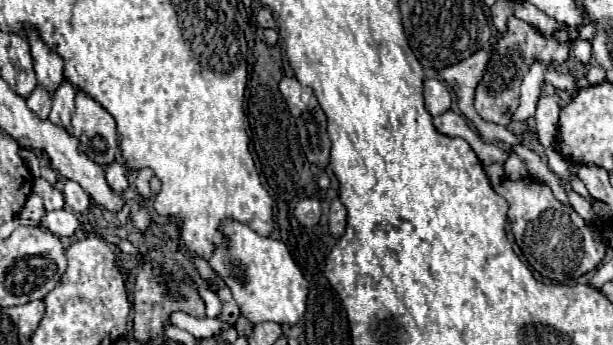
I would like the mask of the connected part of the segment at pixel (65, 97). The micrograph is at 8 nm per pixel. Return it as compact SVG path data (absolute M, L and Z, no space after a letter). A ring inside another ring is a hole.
M62 82L58 86L58 90L54 92L52 112L48 118L52 124L70 130L70 116L74 112L74 96L76 96L76 88L70 86L68 82Z

